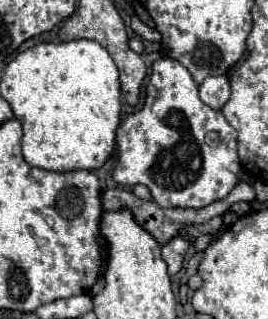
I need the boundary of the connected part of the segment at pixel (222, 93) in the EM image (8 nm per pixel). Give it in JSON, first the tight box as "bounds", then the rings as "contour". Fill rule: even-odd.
{"bounds":[201,75,231,109],"contour":[[[225,75],[221,77],[207,77],[201,87],[201,101],[213,109],[221,109],[227,99],[231,97],[231,91],[229,91],[229,79]]]}

